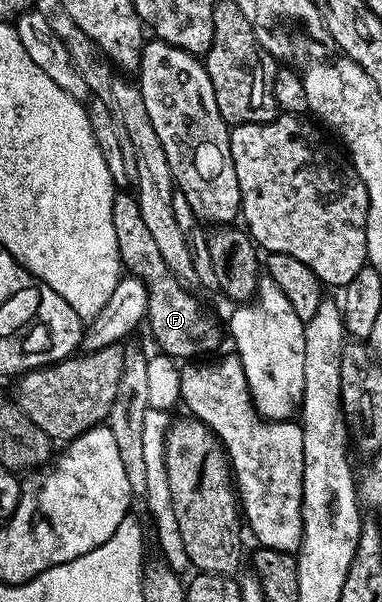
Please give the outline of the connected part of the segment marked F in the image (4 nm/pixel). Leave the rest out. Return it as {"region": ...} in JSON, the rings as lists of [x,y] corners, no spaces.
{"region":[[[129,192],[116,193],[113,203],[113,226],[118,252],[124,269],[140,279],[148,294],[146,321],[162,353],[176,360],[191,360],[199,352],[215,349],[219,334],[214,322],[203,312],[186,285],[176,277],[157,250],[153,236],[141,217],[138,199]]]}

